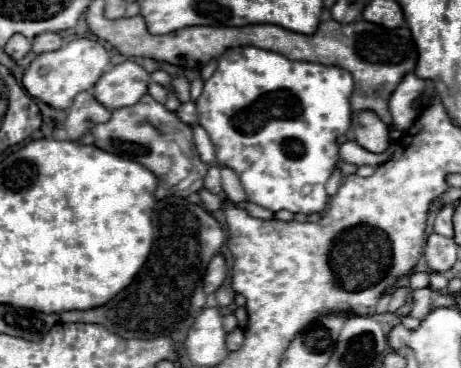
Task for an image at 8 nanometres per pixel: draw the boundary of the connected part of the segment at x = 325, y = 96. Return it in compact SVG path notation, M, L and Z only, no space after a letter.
M242 46L228 48L218 58L218 68L214 76L204 82L204 90L196 100L196 108L200 114L200 124L206 128L216 148L216 160L236 170L248 202L272 212L288 210L292 214L310 216L326 208L328 194L324 184L338 162L336 140L340 134L344 136L348 132L352 122L352 90L352 74L344 68L298 62L262 48Z

